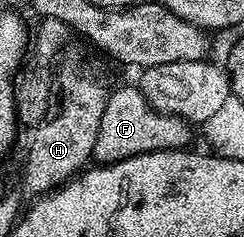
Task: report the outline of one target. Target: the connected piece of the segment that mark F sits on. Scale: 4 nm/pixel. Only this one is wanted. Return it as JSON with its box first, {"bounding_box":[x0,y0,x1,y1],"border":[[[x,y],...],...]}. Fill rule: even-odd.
{"bounding_box":[93,85,195,164],"border":[[[137,85],[118,86],[109,91],[104,108],[104,117],[100,120],[100,132],[96,135],[96,148],[93,161],[98,164],[119,162],[132,156],[140,156],[148,152],[160,152],[161,150],[184,150],[191,145],[194,138],[195,127],[186,119],[175,114],[161,114],[158,109],[144,96],[144,92]]]}

